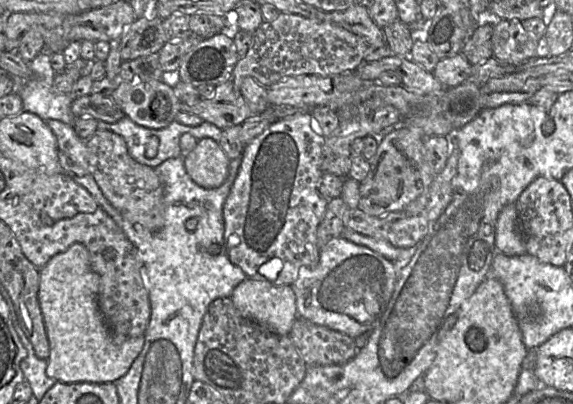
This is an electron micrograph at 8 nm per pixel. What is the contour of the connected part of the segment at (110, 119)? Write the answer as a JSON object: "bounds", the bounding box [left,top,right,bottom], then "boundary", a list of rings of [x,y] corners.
{"bounds":[71,94,125,123],"boundary":[[[89,94],[73,99],[71,111],[78,117],[93,117],[107,123],[116,123],[125,116],[124,112],[110,97]]]}

